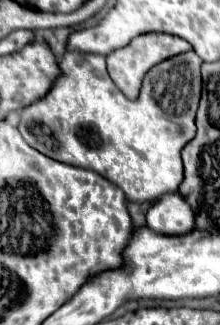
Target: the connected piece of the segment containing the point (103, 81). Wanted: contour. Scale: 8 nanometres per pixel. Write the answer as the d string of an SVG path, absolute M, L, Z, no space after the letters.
M193 52L177 54L161 64L153 66L143 80L141 92L135 100L129 100L107 72L105 56L97 54L63 54L59 62L61 74L53 82L51 90L21 110L19 132L27 144L41 154L79 168L93 170L117 184L129 202L153 202L163 194L175 192L183 180L181 150L195 138L195 112L201 98L201 64L203 60Z

